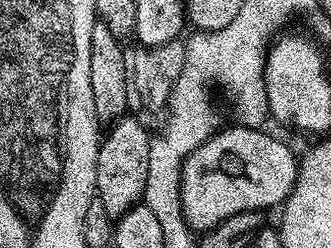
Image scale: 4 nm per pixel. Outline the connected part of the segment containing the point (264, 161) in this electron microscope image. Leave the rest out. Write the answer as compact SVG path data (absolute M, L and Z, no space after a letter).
M233 123L230 129L218 128L199 147L195 147L181 164L181 202L183 215L190 229L204 231L214 229L223 219L239 215L243 211L266 211L274 205L280 206L289 197L297 182L298 154L293 154L277 137L272 137L261 127L250 127Z

